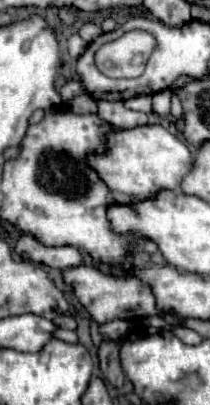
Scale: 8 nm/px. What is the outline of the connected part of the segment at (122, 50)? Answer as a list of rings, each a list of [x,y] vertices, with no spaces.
[[[126,31],[96,53],[98,69],[108,77],[136,77],[136,55],[152,55],[156,39],[148,31]]]

